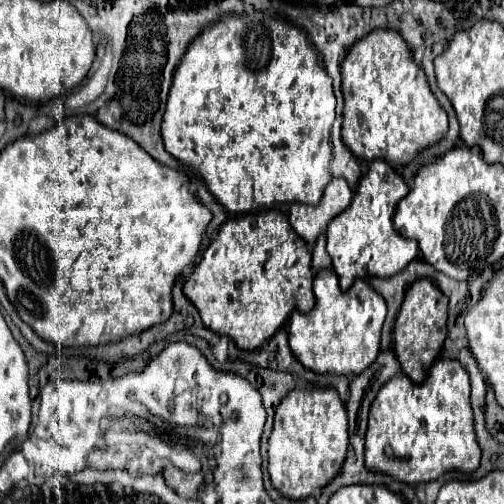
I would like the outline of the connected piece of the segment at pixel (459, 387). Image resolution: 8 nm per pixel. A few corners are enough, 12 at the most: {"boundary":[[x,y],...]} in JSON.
{"boundary":[[437,359],[371,405],[365,467],[407,485],[473,473],[469,375]]}

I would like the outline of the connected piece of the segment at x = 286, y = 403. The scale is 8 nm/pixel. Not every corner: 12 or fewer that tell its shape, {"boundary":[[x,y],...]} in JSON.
{"boundary":[[295,389],[275,411],[269,475],[307,499],[339,471],[347,413],[335,389]]}

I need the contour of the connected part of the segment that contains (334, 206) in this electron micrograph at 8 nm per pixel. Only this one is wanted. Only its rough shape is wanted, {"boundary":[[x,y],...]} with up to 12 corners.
{"boundary":[[333,179],[317,205],[293,203],[289,221],[313,245],[335,215],[343,213],[353,191]]}

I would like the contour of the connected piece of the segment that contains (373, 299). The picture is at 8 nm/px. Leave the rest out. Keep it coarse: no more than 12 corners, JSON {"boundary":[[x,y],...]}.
{"boundary":[[315,275],[289,345],[315,373],[359,375],[379,353],[387,313],[363,279],[343,291]]}

